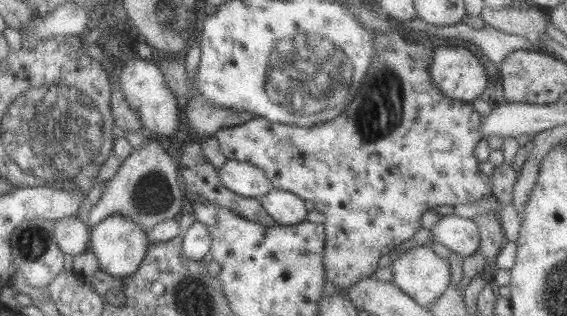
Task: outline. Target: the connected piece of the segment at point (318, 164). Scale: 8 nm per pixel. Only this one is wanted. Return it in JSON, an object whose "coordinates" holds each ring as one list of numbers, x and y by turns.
{"coordinates":[[395,28,386,33,372,33,372,63,365,70,365,77,361,81,361,87,357,88,353,99,350,99,349,105,325,123,313,125,313,127,301,127,293,124,273,123,268,119,254,116,245,123,236,126,224,127,218,129,213,137,218,141,221,153,228,160,247,162,262,170,265,177,269,180,272,189,290,191,293,195,300,197,303,201,311,201,315,211,324,215,324,244,321,252,321,261,325,269,325,278,334,285,334,287,343,293,357,281,376,271,377,260,381,255,392,252,402,241,413,237,419,227,422,227,422,214,429,208,435,208,437,205,459,205,476,202,483,195,487,195,490,190,490,178,485,176,479,170,479,162,475,159,474,149,477,142,482,138,480,132,480,116,472,108,470,102,460,102,454,99,446,98,431,81,429,77,430,63,432,62,432,49,434,44,429,41,417,43,417,37,411,37,409,33,397,31]]}

